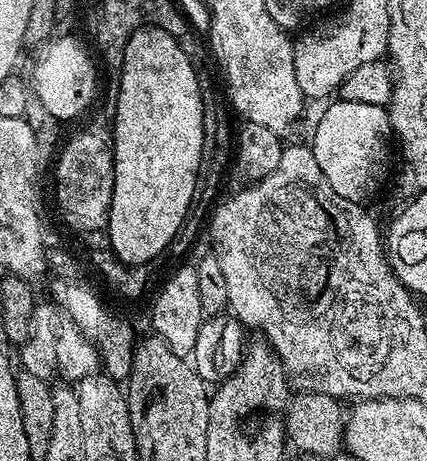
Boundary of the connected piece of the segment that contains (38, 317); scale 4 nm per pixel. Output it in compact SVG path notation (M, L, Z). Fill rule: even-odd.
M52 302L39 305L36 315L32 317L30 334L26 342L19 345L18 352L20 352L19 367L46 381L53 379L52 375L57 368L68 379L65 381L79 382L83 376L93 375L102 364L101 355L95 344L84 337L79 326Z

